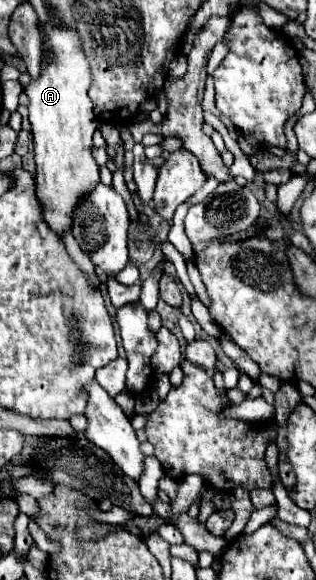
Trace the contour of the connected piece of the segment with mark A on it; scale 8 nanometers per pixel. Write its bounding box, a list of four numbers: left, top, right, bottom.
[26,27,100,239]

